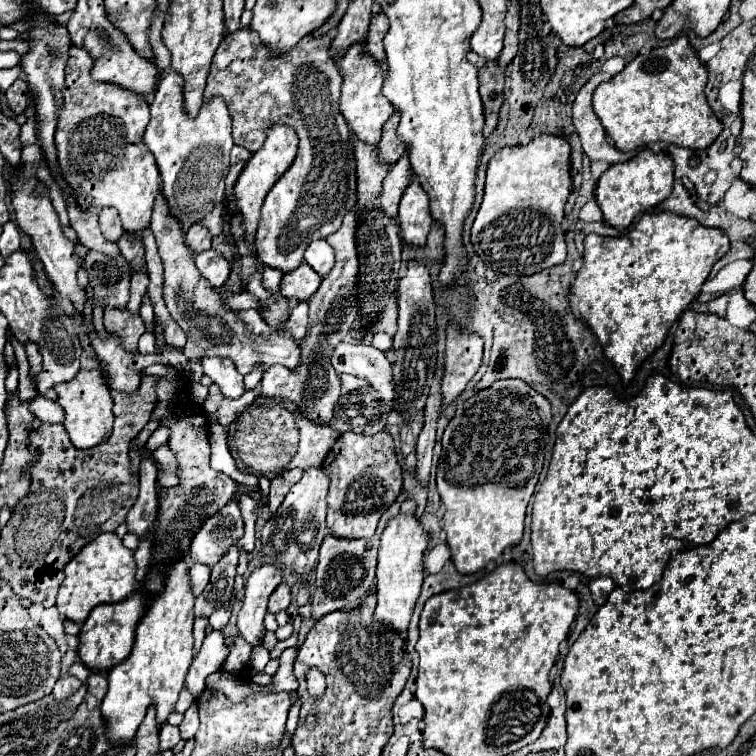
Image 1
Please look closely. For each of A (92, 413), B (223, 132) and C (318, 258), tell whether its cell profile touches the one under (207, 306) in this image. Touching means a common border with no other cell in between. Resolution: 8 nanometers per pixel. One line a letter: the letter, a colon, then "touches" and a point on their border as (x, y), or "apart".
A: apart
B: touches (170, 211)
C: apart

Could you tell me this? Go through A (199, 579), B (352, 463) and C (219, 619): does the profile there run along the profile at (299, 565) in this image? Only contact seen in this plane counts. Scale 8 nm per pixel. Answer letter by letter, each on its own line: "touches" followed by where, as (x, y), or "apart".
A: apart
B: touches (326, 498)
C: apart

